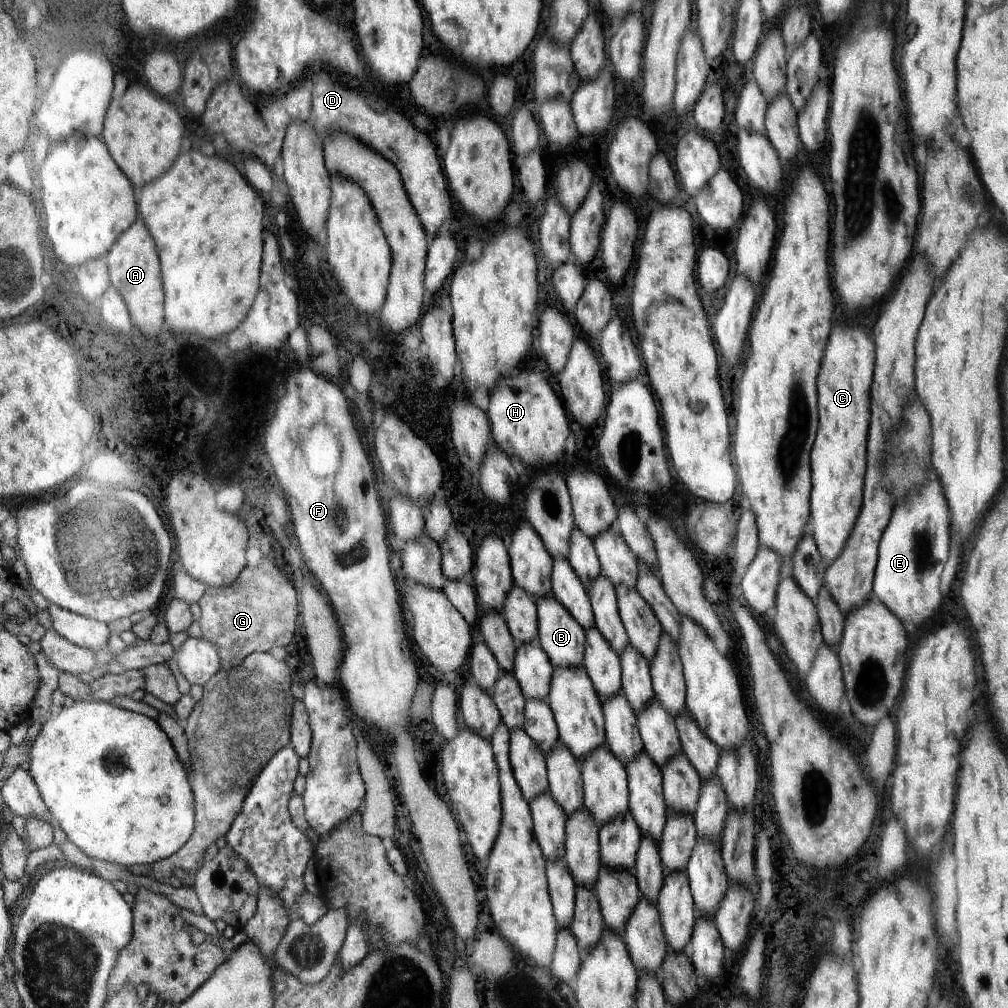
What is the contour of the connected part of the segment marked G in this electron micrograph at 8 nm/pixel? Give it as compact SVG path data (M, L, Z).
M272 562L242 570L240 578L230 588L207 586L198 604L202 610L199 620L202 637L216 644L221 669L238 667L254 652L267 652L292 642L298 620L296 590L290 578L278 574L278 566Z

